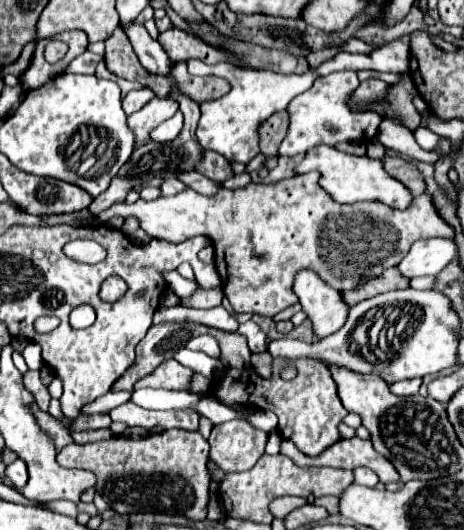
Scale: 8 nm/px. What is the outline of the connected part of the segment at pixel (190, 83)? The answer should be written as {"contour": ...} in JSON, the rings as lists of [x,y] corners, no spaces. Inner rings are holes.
{"contour":[[[175,63],[173,75],[177,79],[179,91],[189,95],[199,104],[223,95],[223,85],[221,85],[221,81],[217,77],[193,77],[193,75],[187,73],[185,63]]]}

